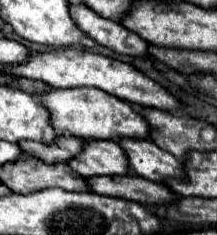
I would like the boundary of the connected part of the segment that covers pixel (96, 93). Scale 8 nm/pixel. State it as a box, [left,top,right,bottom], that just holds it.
[38,89,148,139]

